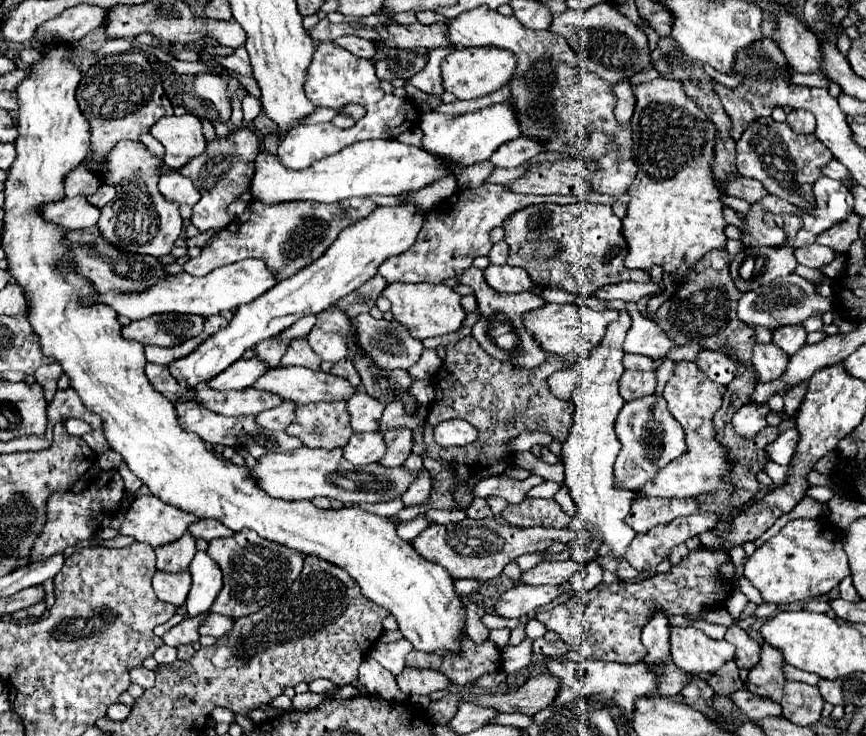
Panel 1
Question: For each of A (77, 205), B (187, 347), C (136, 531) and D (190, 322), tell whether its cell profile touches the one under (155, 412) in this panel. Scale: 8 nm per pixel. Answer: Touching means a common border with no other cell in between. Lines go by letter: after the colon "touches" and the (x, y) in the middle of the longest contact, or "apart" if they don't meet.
A: touches (50, 221)
B: touches (144, 353)
C: touches (174, 505)
D: touches (129, 339)

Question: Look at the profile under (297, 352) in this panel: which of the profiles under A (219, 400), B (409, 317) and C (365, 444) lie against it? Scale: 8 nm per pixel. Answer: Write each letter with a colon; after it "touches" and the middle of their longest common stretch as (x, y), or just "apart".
A: apart
B: apart
C: apart

